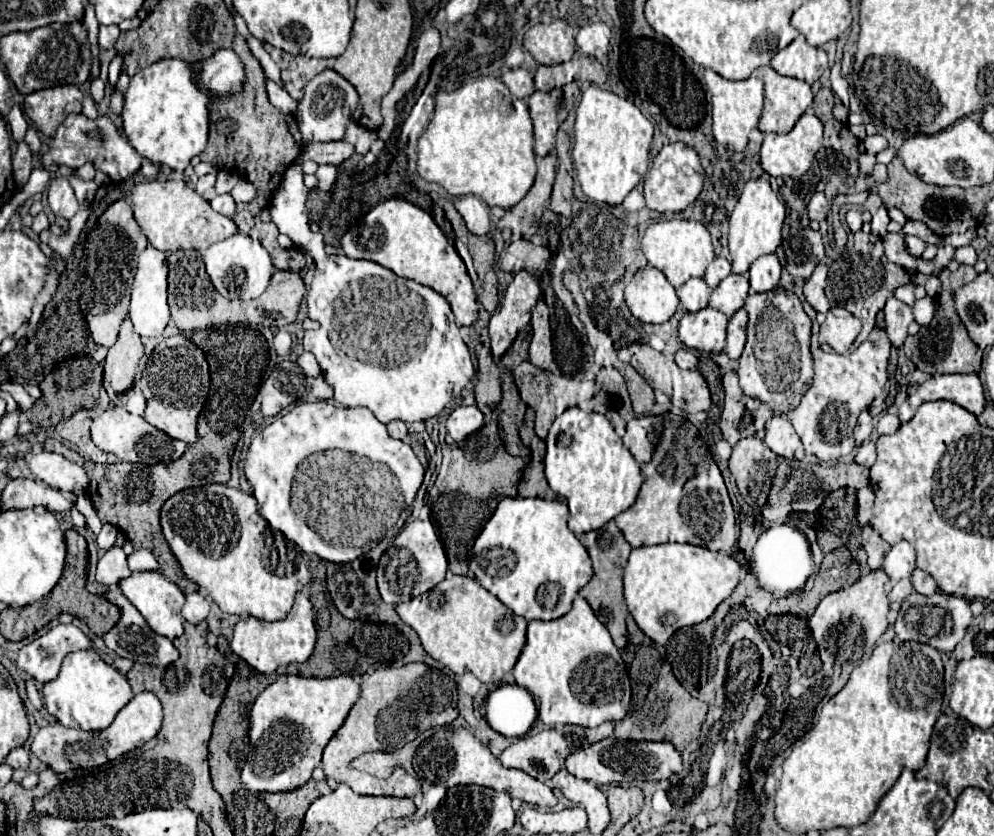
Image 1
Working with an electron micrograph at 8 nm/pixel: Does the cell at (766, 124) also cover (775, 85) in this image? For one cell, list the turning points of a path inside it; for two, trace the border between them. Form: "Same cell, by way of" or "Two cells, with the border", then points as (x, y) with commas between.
Same cell, by way of (778, 105)

